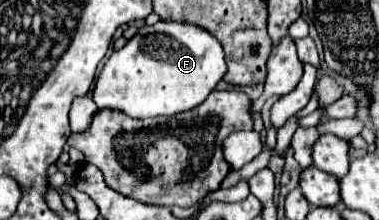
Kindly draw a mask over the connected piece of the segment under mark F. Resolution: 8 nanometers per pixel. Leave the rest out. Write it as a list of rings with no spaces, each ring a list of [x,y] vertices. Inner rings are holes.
[[[159,21],[153,27],[141,27],[123,49],[113,51],[113,55],[107,59],[105,67],[101,69],[95,81],[93,101],[99,109],[115,109],[133,119],[177,115],[201,105],[207,99],[207,95],[215,89],[215,85],[223,79],[223,75],[225,55],[221,43],[211,33],[205,33],[205,29],[197,29],[197,25],[177,25]]]

